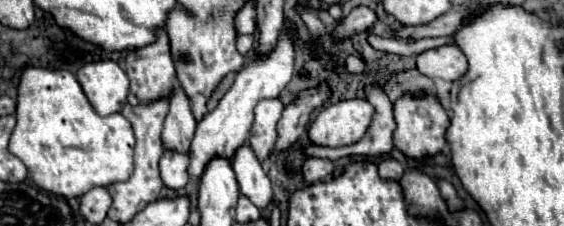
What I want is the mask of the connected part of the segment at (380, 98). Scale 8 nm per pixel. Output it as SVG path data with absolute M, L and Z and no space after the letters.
M365 85L365 97L373 105L373 125L367 129L365 137L349 147L319 147L319 145L307 145L305 155L307 157L321 157L321 159L341 159L345 155L363 155L363 157L375 157L385 155L393 149L393 103L389 101L385 89L381 85Z

